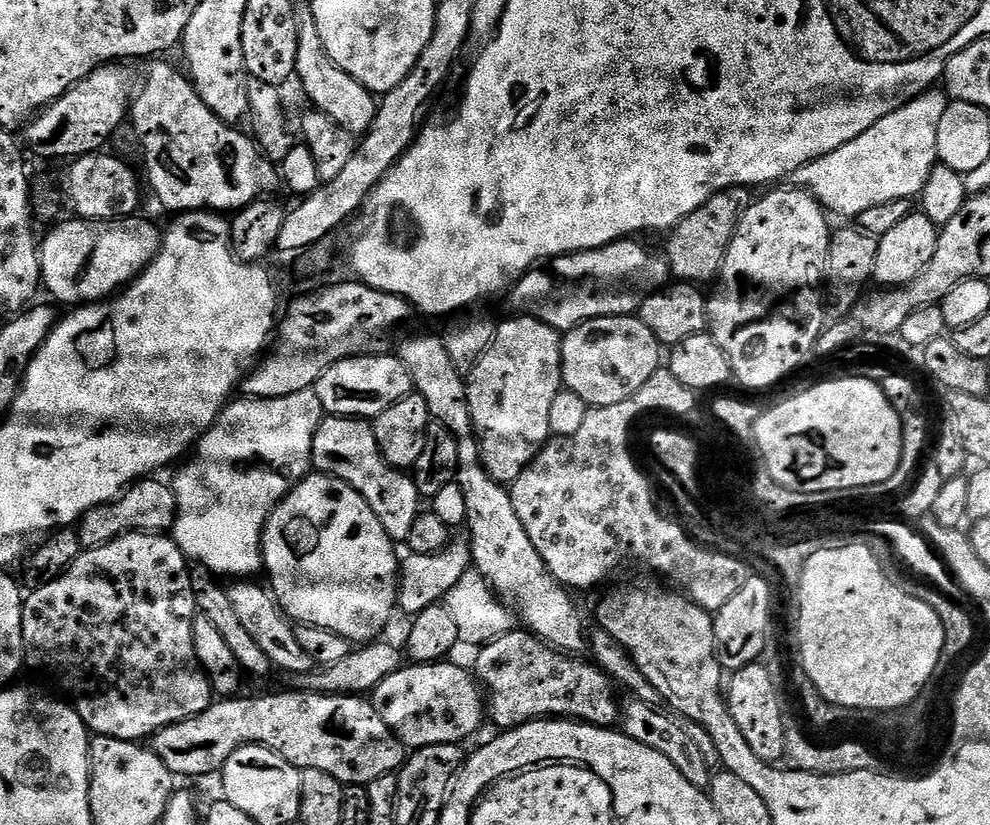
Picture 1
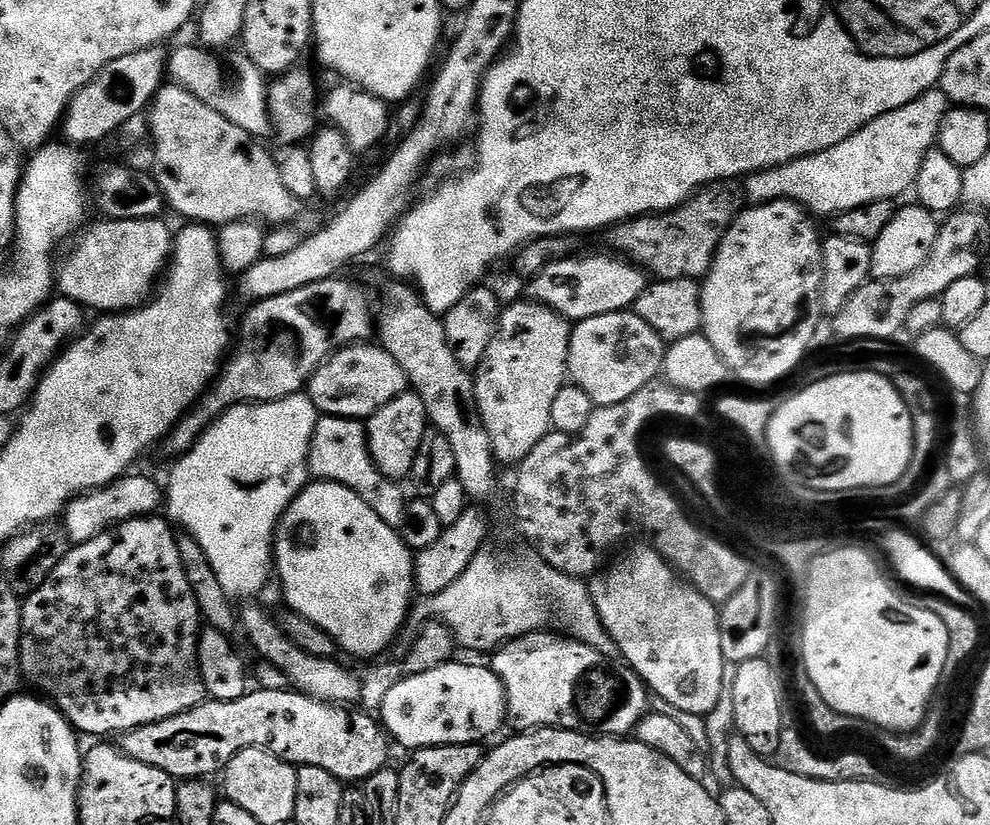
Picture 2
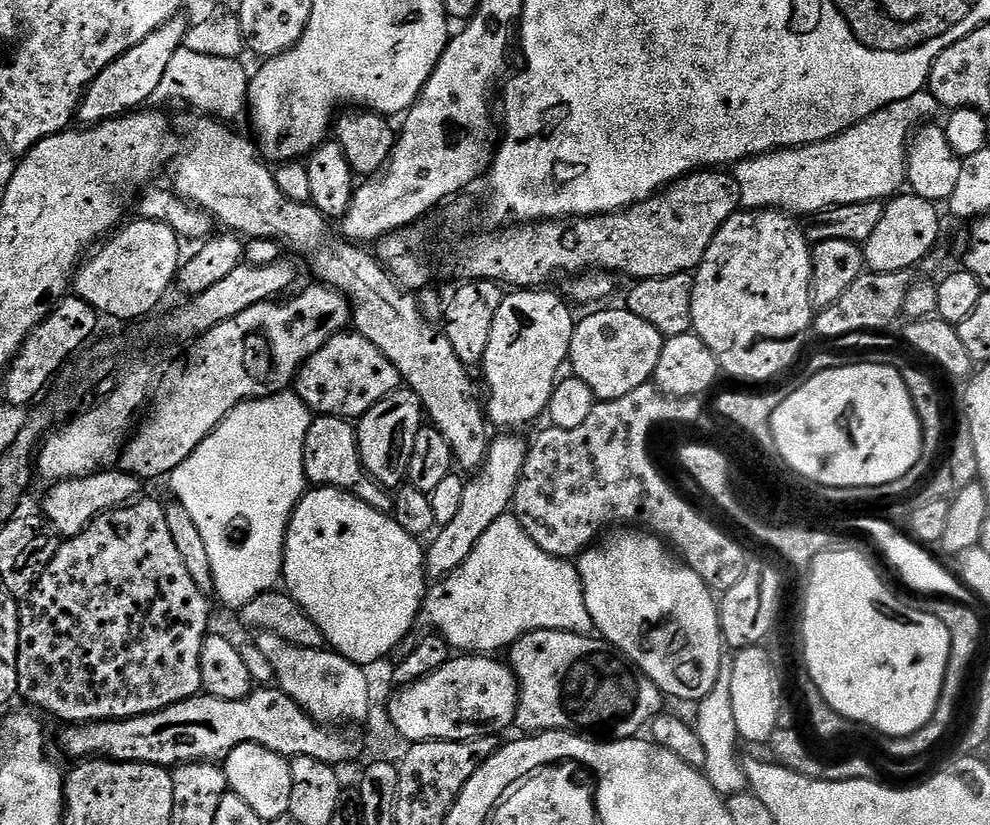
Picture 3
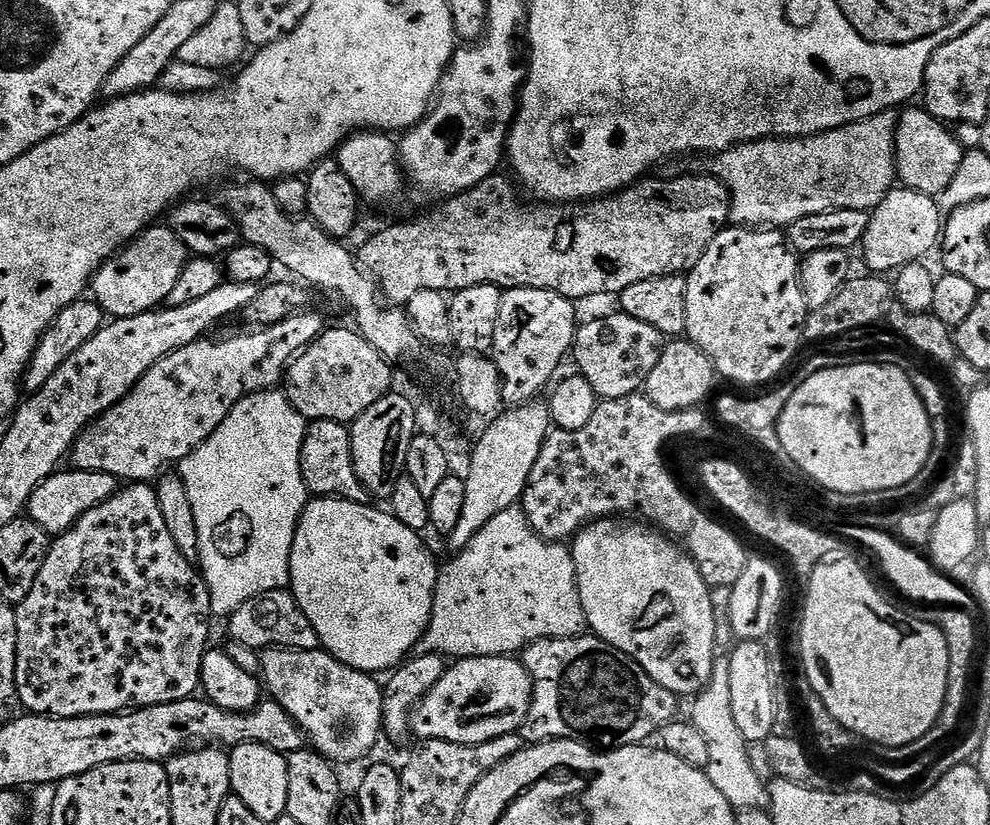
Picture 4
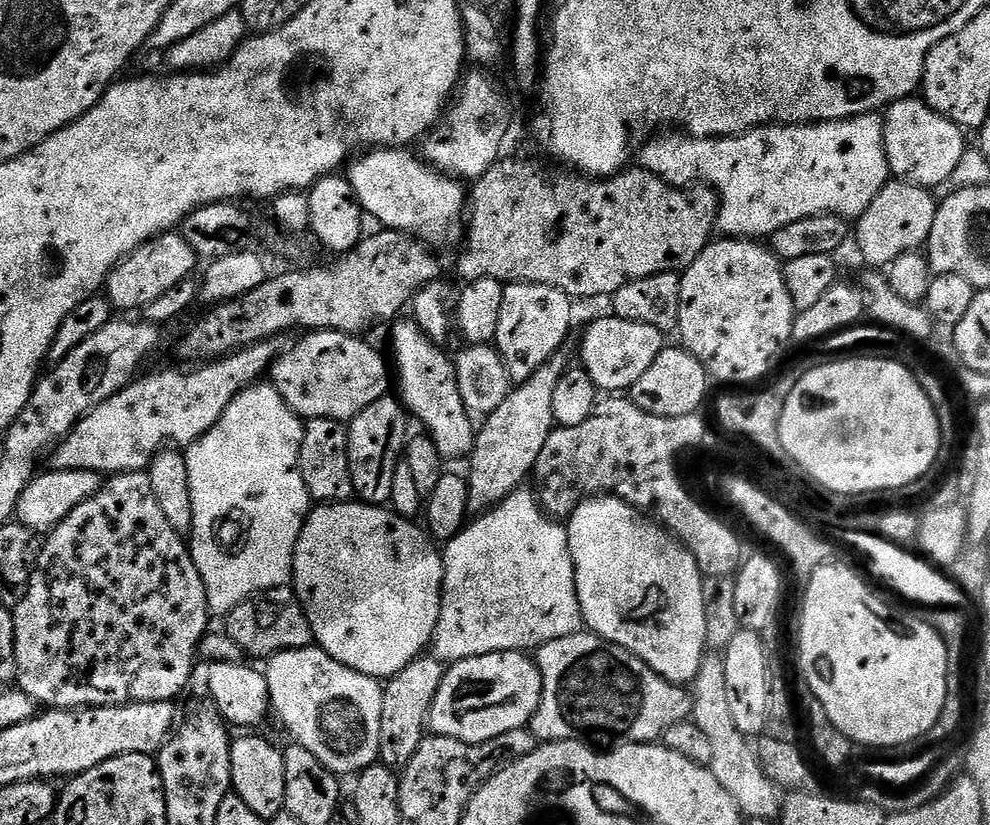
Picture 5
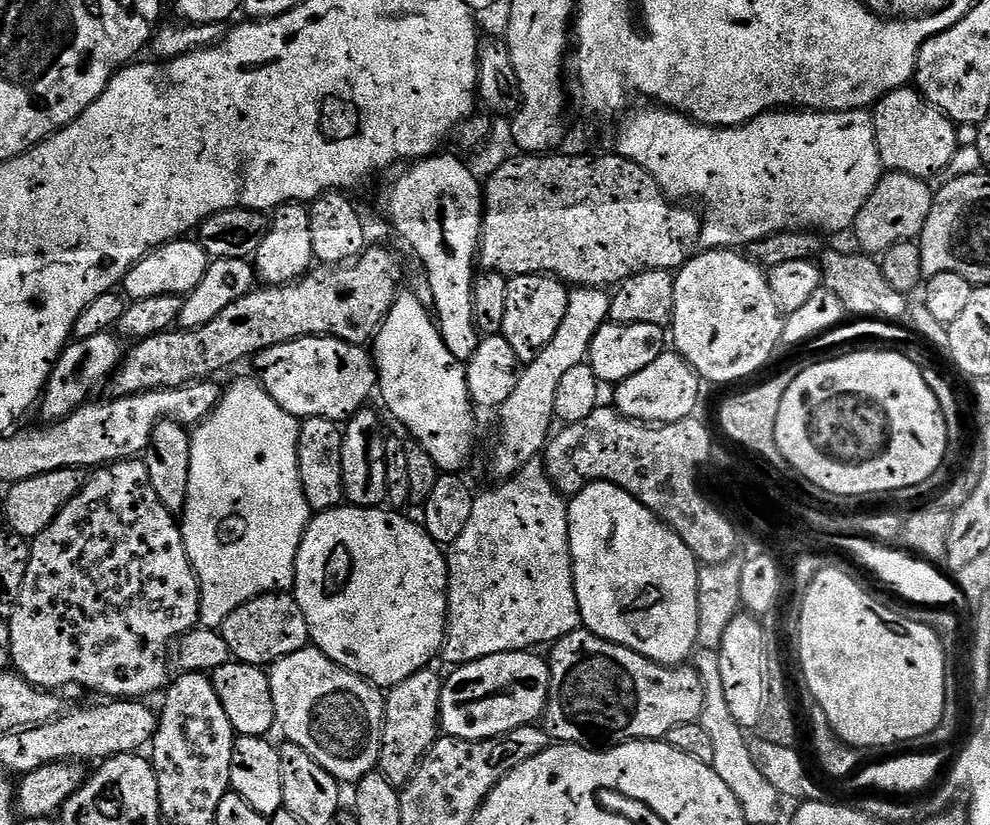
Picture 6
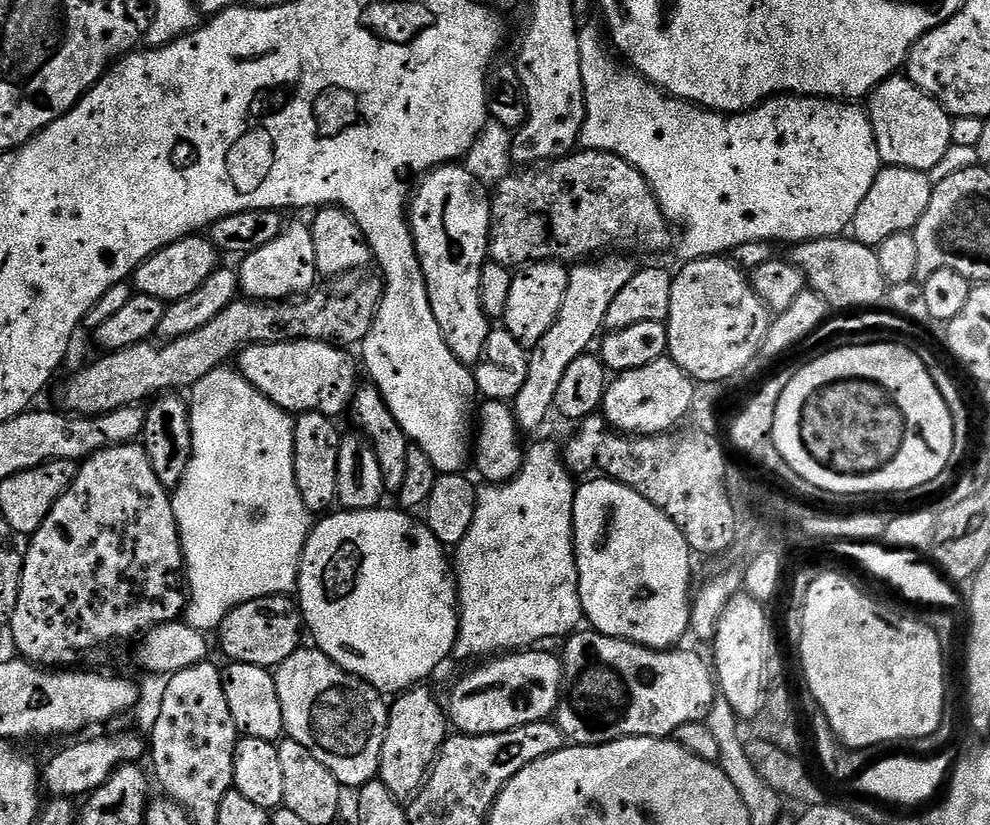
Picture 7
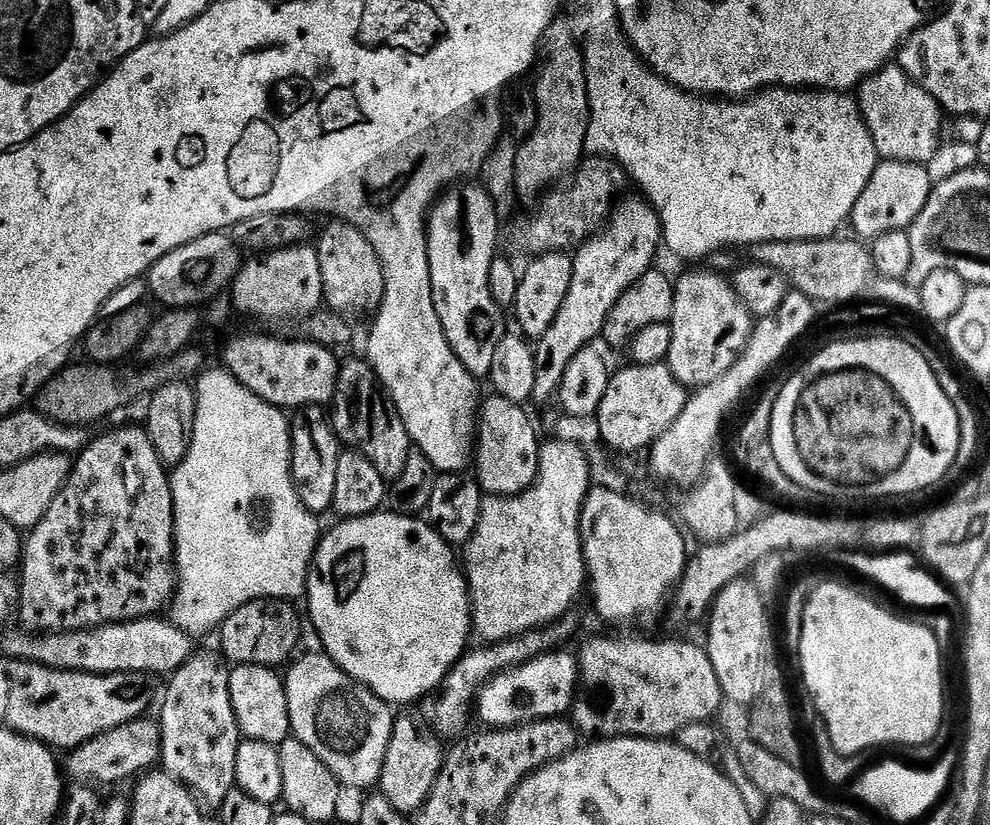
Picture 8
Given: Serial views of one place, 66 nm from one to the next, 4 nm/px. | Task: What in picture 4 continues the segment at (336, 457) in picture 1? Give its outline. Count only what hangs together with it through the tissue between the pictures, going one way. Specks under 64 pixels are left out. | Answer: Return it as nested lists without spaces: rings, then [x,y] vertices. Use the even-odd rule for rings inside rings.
[[[333,420],[311,421],[304,430],[300,465],[304,485],[313,497],[334,496],[337,500],[369,503],[368,491],[362,486],[362,482],[358,482],[358,474],[354,474],[352,433],[345,425]]]

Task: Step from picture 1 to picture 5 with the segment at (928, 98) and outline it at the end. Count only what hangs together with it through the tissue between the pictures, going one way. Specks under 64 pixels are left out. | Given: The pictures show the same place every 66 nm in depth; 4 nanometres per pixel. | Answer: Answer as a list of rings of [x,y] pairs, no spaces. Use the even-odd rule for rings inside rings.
[[[867,112],[845,120],[831,120],[817,124],[766,124],[762,128],[752,128],[749,132],[741,132],[739,136],[690,136],[687,134],[672,134],[676,136],[657,135],[641,147],[638,153],[639,163],[647,172],[653,172],[667,184],[685,189],[703,182],[707,187],[714,188],[720,198],[720,213],[716,219],[719,235],[724,238],[770,238],[774,230],[782,230],[782,226],[790,226],[790,222],[802,222],[802,218],[834,214],[845,220],[855,221],[878,198],[881,190],[890,182],[888,163],[886,162],[886,146],[884,145],[884,117],[880,112]]]

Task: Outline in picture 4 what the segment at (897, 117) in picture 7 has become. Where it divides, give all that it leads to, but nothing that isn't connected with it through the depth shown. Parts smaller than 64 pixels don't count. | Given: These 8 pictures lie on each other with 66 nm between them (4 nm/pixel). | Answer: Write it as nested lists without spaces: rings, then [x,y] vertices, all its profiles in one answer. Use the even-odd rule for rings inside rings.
[[[916,106],[905,107],[899,113],[896,121],[896,174],[903,187],[913,188],[927,196],[937,197],[954,181],[954,176],[958,173],[959,164],[963,160],[966,149],[957,139],[957,133],[945,121],[931,116],[927,107],[912,107]]]

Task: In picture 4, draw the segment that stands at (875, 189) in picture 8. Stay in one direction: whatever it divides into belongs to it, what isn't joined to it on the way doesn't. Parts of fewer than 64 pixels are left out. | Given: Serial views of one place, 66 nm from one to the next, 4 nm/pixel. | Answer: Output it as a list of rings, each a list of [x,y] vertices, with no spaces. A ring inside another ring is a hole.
[[[893,187],[876,208],[871,209],[862,251],[864,264],[872,274],[895,274],[908,264],[925,259],[924,255],[942,240],[942,215],[935,196],[927,196],[913,188]]]

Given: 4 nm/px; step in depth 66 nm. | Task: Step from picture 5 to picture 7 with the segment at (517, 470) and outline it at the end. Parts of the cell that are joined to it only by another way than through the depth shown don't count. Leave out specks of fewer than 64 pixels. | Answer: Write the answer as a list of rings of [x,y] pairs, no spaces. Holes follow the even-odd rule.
[[[607,256],[600,258],[605,260],[600,260],[597,264],[577,263],[569,271],[566,298],[562,298],[562,310],[558,310],[554,326],[550,326],[550,330],[546,330],[546,334],[542,334],[542,338],[530,350],[529,374],[514,401],[516,423],[525,433],[543,426],[548,411],[553,411],[558,382],[562,382],[570,362],[585,355],[591,349],[588,347],[597,343],[604,328],[606,310],[610,310],[610,302],[614,302],[618,290],[622,290],[622,286],[626,286],[626,282],[630,282],[632,275],[638,271],[637,265],[632,265],[624,256]]]

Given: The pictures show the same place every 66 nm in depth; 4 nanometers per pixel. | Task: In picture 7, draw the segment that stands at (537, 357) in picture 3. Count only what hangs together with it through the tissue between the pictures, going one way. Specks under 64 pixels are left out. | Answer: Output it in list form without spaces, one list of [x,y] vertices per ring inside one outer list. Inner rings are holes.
[[[538,260],[523,265],[513,275],[502,324],[523,348],[531,350],[542,338],[542,334],[546,334],[546,330],[554,326],[558,310],[562,310],[562,298],[566,298],[568,274],[569,269],[561,261]]]

